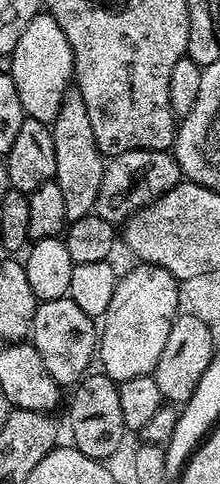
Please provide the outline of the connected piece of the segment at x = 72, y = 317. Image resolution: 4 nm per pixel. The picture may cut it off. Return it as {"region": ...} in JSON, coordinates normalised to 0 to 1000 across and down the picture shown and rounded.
{"region":[[[305,614],[177,624],[136,680],[164,729],[182,729],[182,746],[200,746],[200,762],[236,771],[268,795],[350,793],[414,764],[409,748],[423,752],[436,742],[455,684],[432,661],[409,659],[345,622]]]}

